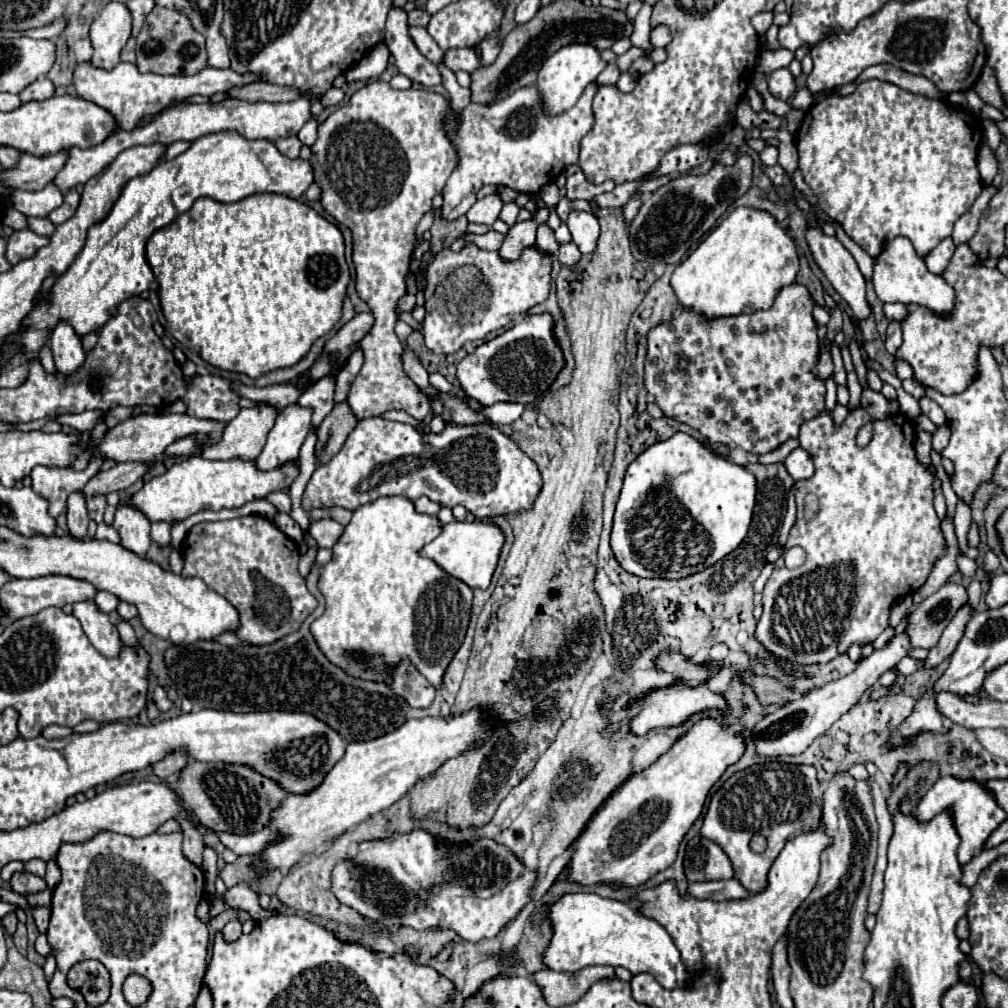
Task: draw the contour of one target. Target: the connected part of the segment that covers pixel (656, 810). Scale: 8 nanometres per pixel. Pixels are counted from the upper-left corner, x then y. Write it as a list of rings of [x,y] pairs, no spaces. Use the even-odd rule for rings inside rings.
[[[702,717],[700,721],[696,721],[692,729],[686,735],[682,735],[656,763],[624,781],[618,787],[618,791],[606,799],[606,805],[590,817],[586,831],[580,837],[574,855],[568,863],[570,869],[568,879],[578,881],[582,885],[620,881],[624,885],[634,887],[646,883],[652,875],[670,867],[676,861],[676,853],[684,835],[700,817],[712,785],[722,777],[722,773],[730,765],[734,765],[744,755],[744,751],[746,751],[744,731],[734,731],[728,725],[716,721],[714,717]]]

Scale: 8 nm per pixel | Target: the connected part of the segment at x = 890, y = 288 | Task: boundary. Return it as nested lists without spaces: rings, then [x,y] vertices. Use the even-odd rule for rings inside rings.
[[[894,237],[884,243],[878,257],[874,257],[872,285],[884,303],[918,303],[932,311],[950,311],[954,307],[954,289],[940,277],[928,271],[922,257],[916,255],[910,239]]]

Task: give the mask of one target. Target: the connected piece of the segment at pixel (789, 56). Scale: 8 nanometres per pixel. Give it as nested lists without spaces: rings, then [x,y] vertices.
[[[778,49],[778,51],[762,51],[758,55],[758,63],[756,69],[770,75],[772,71],[780,69],[780,67],[788,67],[790,61],[794,59],[794,51],[790,49]]]

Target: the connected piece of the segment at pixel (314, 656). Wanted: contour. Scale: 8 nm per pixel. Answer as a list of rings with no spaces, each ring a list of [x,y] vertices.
[[[314,563],[306,583],[308,591],[318,599],[318,607],[298,631],[260,647],[226,647],[210,641],[172,647],[166,651],[172,685],[190,697],[198,709],[232,713],[306,711],[328,723],[346,741],[376,739],[378,735],[398,729],[406,721],[406,701],[394,695],[386,683],[348,675],[344,669],[330,663],[316,645],[316,639],[310,633],[310,623],[324,613],[324,599],[318,591],[318,575],[320,565]]]

